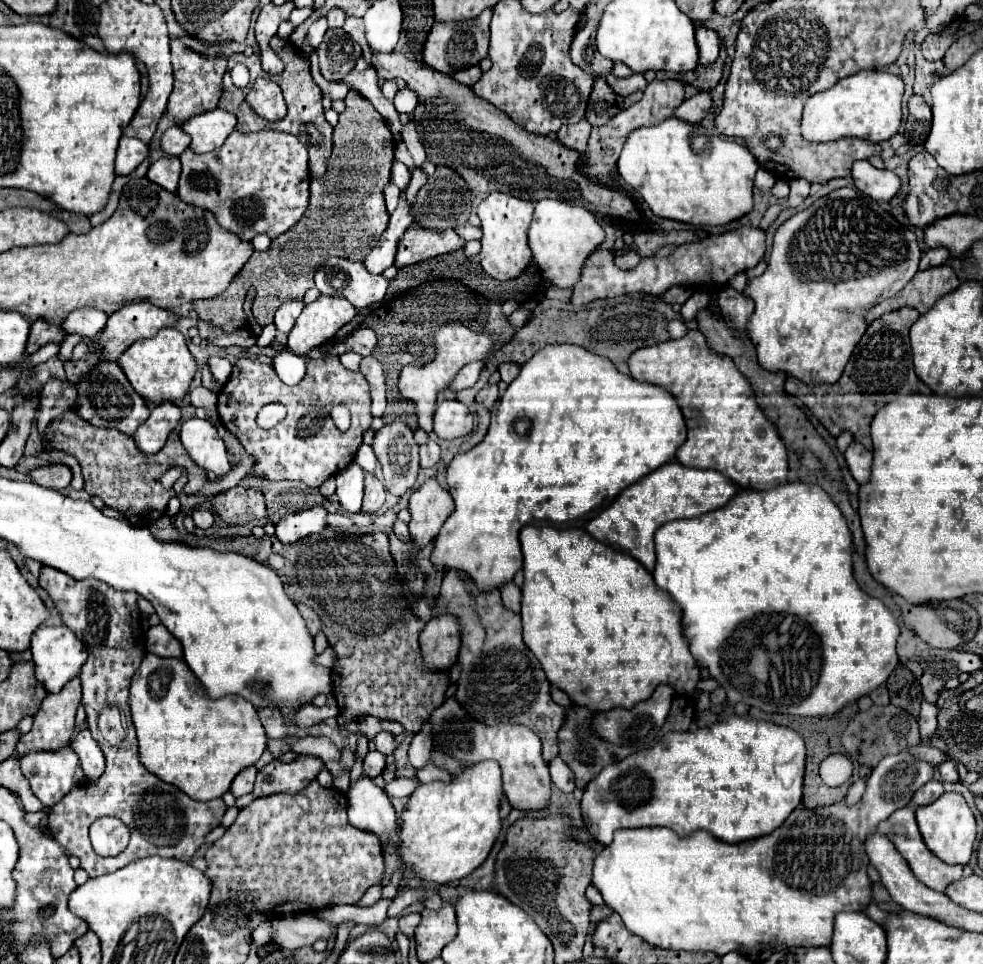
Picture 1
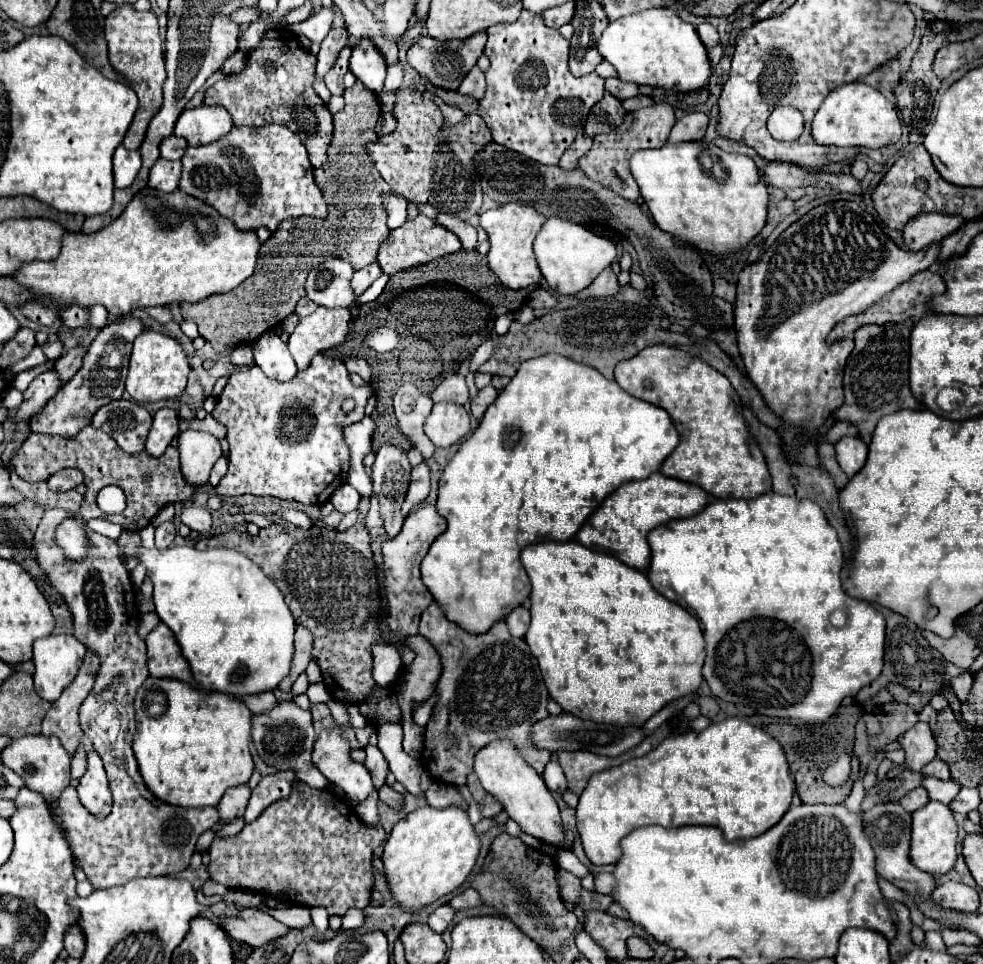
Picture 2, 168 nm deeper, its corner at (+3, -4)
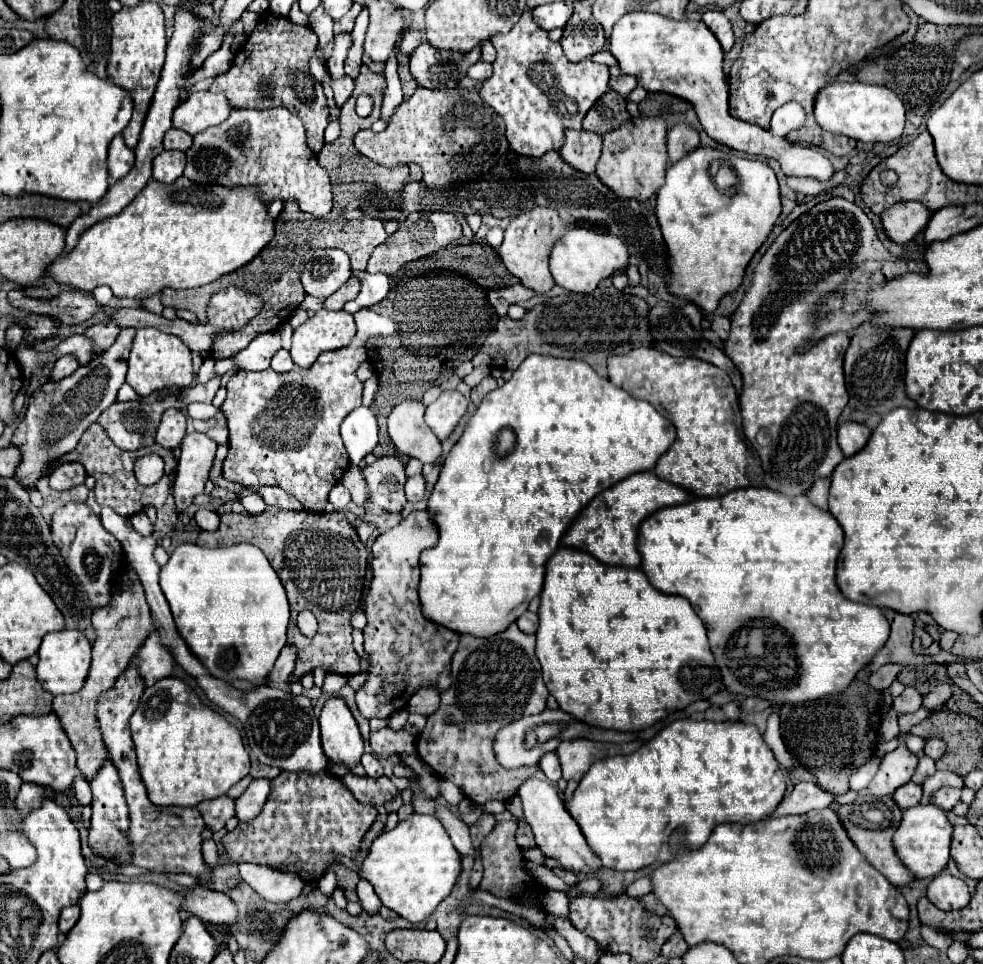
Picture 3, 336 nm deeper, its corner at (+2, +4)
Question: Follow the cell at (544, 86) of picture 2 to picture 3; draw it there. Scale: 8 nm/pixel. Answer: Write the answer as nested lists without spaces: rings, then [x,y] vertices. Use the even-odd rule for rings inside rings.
[[[526,8],[518,24],[508,34],[492,36],[496,60],[494,74],[478,90],[480,98],[502,116],[506,138],[514,152],[526,156],[542,156],[548,150],[560,150],[566,130],[580,130],[586,112],[608,92],[608,68],[592,60],[578,64],[570,62],[560,42],[548,38],[532,20],[532,10]]]

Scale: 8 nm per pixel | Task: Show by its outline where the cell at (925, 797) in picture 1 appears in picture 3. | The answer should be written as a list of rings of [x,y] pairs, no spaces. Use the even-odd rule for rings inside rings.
[[[908,782],[908,784],[900,786],[892,798],[896,800],[896,804],[898,804],[902,810],[908,810],[908,808],[920,804],[922,786],[920,786],[920,784],[914,784],[914,782]]]

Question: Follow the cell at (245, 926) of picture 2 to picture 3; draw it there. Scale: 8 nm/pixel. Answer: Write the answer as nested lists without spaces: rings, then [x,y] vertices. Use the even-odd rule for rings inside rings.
[[[192,886],[184,892],[184,910],[202,918],[210,924],[232,926],[238,922],[238,908],[234,900],[218,890],[210,890],[204,886]]]

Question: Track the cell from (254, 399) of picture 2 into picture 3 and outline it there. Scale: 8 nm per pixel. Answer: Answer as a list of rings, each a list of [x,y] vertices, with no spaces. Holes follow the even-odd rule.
[[[362,308],[362,310],[358,310],[358,312],[354,314],[354,320],[356,320],[358,332],[356,332],[356,336],[352,338],[352,342],[350,342],[348,346],[340,348],[340,350],[332,350],[332,352],[320,354],[310,368],[298,368],[298,366],[294,366],[294,368],[292,368],[290,372],[286,372],[286,374],[278,374],[278,372],[274,372],[272,368],[262,370],[262,372],[238,370],[238,372],[232,374],[232,378],[230,378],[228,384],[226,384],[228,396],[226,396],[224,404],[222,404],[222,412],[224,412],[224,416],[226,416],[228,430],[230,430],[230,440],[228,440],[230,452],[228,452],[226,460],[224,460],[224,478],[226,478],[226,480],[230,480],[230,482],[240,482],[240,484],[244,484],[244,486],[262,486],[262,484],[264,484],[264,486],[280,486],[280,488],[286,490],[288,494],[296,496],[296,498],[302,502],[304,508],[310,508],[310,510],[314,510],[314,512],[324,512],[324,506],[326,506],[326,502],[328,502],[328,492],[330,492],[330,488],[342,480],[342,474],[344,474],[346,468],[350,466],[348,454],[346,454],[346,448],[344,448],[344,444],[342,444],[340,430],[338,430],[338,428],[340,428],[340,422],[342,422],[354,408],[358,408],[358,406],[362,404],[362,382],[358,380],[356,370],[358,370],[358,366],[364,362],[364,358],[366,358],[366,354],[364,354],[364,344],[366,344],[366,340],[371,336],[398,336],[398,326],[396,326],[396,322],[392,322],[390,318],[384,318],[384,316],[376,314],[374,310]]]

